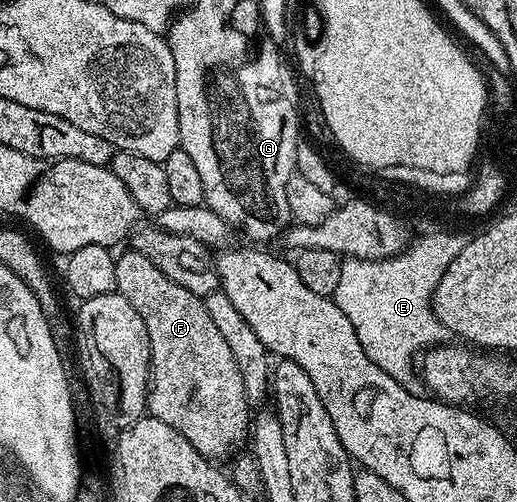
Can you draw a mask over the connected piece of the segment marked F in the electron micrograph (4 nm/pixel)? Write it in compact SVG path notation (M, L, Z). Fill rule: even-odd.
M132 248L127 249L127 254L121 255L119 253L115 257L114 267L116 268L116 284L118 285L117 293L122 294L124 300L128 300L128 304L132 304L132 308L136 308L136 312L140 312L140 320L144 320L144 324L148 328L148 336L150 337L150 385L146 395L146 409L149 417L164 420L164 424L168 424L168 428L176 428L176 432L180 432L180 436L184 436L184 440L188 440L188 444L192 444L192 448L196 448L196 452L200 452L205 458L219 460L218 458L231 457L230 459L233 459L239 453L237 450L241 446L243 449L247 445L250 437L252 403L244 396L244 379L240 376L240 368L236 368L236 360L232 356L232 351L228 349L228 343L224 341L224 336L220 336L216 324L212 324L212 316L208 316L205 301L192 292L188 292L188 288L180 288L180 284L176 284L176 280L168 280L168 276L164 276L164 272L160 272L160 268L156 268L156 264L152 264L152 260L148 260L148 256L136 252Z

